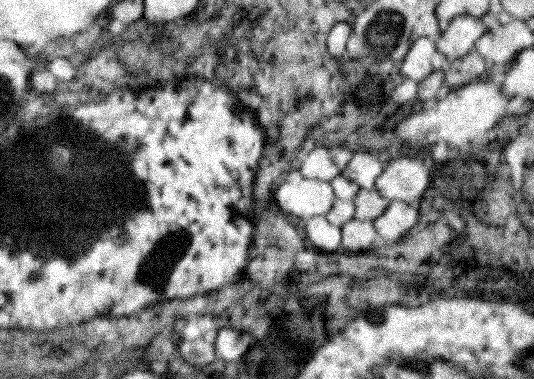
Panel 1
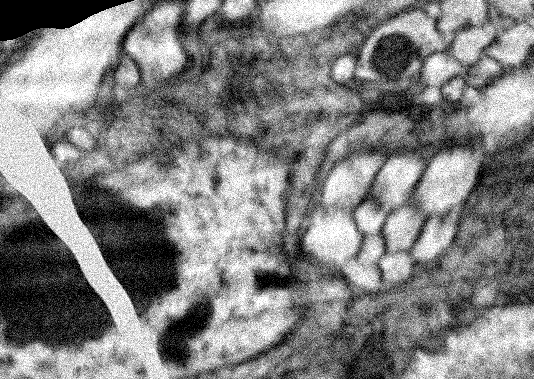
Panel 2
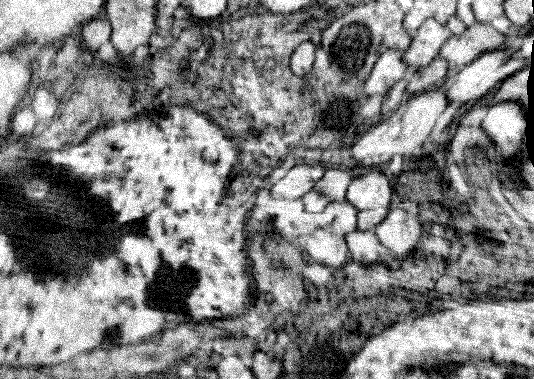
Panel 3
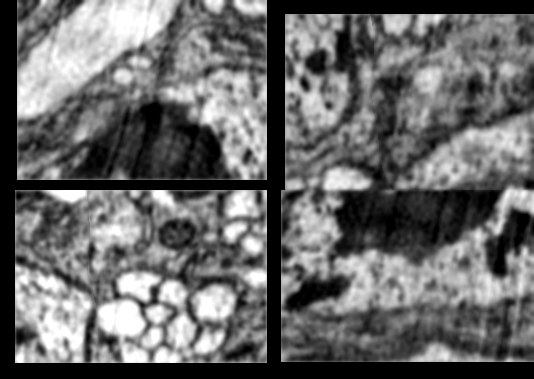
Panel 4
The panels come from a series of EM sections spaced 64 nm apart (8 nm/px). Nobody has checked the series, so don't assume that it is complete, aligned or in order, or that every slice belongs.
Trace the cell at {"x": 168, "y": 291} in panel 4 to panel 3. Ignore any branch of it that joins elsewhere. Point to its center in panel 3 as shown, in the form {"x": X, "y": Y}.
{"x": 335, "y": 182}

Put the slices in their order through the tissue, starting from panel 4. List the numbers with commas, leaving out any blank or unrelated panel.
4, 2, 1, 3

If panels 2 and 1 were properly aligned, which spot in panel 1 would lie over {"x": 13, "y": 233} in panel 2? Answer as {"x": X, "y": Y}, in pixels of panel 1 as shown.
{"x": 15, "y": 138}

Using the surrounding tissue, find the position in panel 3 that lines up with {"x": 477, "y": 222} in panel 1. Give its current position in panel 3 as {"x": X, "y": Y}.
{"x": 481, "y": 230}

